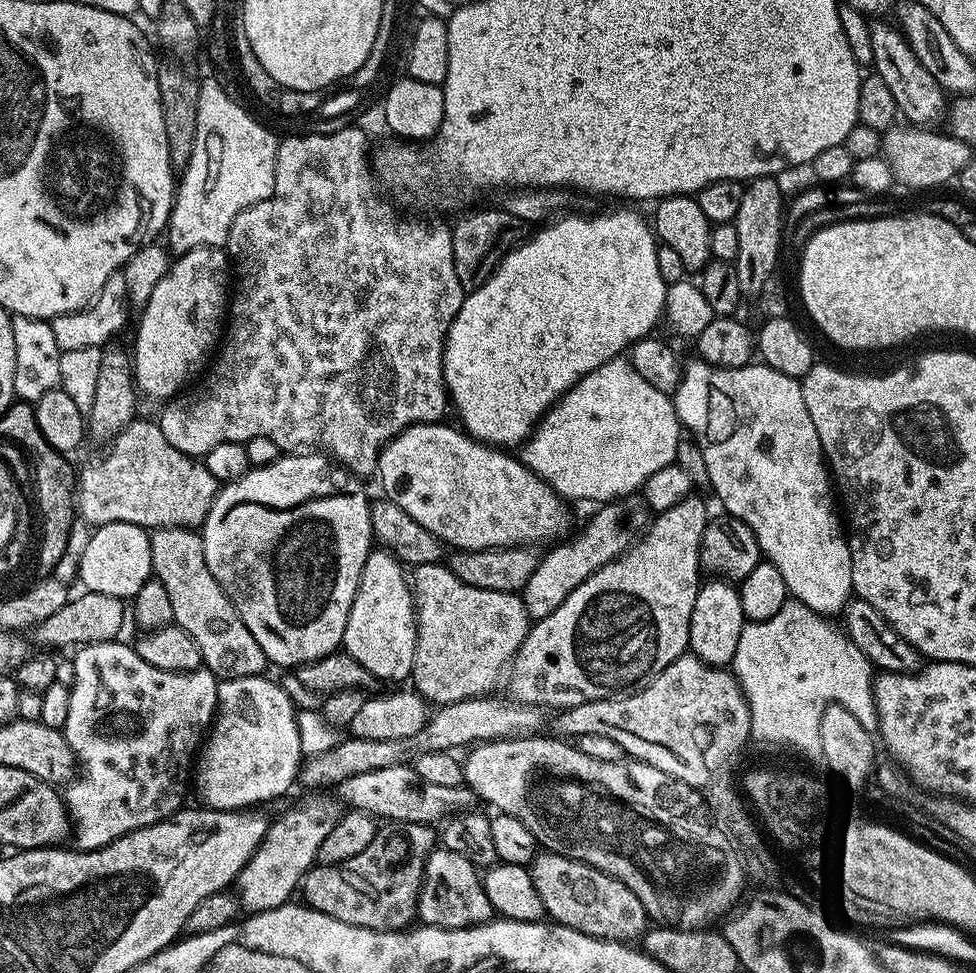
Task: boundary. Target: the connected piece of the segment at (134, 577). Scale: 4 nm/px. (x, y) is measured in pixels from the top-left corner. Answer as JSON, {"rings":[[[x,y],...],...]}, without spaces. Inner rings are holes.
{"rings":[[[130,522],[99,525],[80,552],[80,580],[83,591],[131,598],[153,575],[152,537],[145,529]]]}

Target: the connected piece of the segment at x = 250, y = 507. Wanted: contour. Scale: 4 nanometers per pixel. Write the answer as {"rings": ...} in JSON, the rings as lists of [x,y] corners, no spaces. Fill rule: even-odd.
{"rings":[[[281,454],[274,462],[261,468],[249,467],[248,473],[234,482],[224,484],[217,491],[216,501],[210,506],[208,516],[202,525],[206,566],[210,566],[210,574],[222,586],[222,590],[232,599],[232,605],[238,610],[246,630],[254,634],[254,642],[262,646],[266,658],[273,665],[281,664],[289,670],[302,664],[309,664],[318,658],[337,651],[344,643],[344,631],[352,603],[358,590],[358,582],[362,578],[362,566],[366,566],[366,558],[374,548],[372,535],[372,510],[368,492],[363,488],[361,477],[351,473],[347,468],[333,462],[324,454]]]}

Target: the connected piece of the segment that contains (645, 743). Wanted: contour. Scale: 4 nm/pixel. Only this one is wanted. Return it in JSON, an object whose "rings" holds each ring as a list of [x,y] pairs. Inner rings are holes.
{"rings":[[[691,654],[679,656],[674,662],[670,662],[670,666],[666,666],[666,670],[659,672],[653,680],[648,681],[647,684],[635,692],[613,696],[607,700],[588,700],[585,704],[575,704],[572,708],[557,711],[553,716],[556,716],[552,720],[551,735],[553,737],[579,738],[586,734],[606,734],[606,738],[614,738],[614,742],[618,742],[618,746],[622,746],[622,750],[631,759],[639,760],[642,764],[654,766],[658,770],[662,770],[666,774],[678,778],[682,782],[686,782],[690,787],[697,790],[703,789],[710,782],[710,770],[713,769],[710,768],[710,744],[714,742],[716,736],[752,736],[748,704],[744,701],[744,693],[740,691],[740,683],[736,680],[735,675],[723,667],[705,664],[703,660]]]}

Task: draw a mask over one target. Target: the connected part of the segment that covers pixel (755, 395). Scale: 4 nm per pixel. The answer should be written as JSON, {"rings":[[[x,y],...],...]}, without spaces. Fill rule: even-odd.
{"rings":[[[693,359],[692,365],[683,369],[680,377],[680,385],[674,393],[676,405],[676,417],[680,419],[685,429],[692,431],[696,444],[700,447],[700,456],[704,459],[704,468],[708,471],[708,480],[716,491],[718,499],[724,503],[724,508],[729,517],[733,520],[741,520],[748,524],[750,530],[756,536],[756,541],[761,553],[766,557],[767,563],[778,566],[778,574],[782,574],[782,582],[786,582],[789,593],[795,599],[800,600],[810,610],[821,614],[843,613],[849,603],[852,591],[852,546],[849,537],[846,535],[846,528],[840,525],[836,517],[836,500],[834,495],[834,480],[830,475],[830,469],[826,463],[824,447],[818,438],[818,430],[814,430],[814,418],[810,418],[810,410],[806,410],[806,398],[802,398],[800,380],[795,376],[787,376],[778,370],[774,370],[763,362],[753,362],[741,368],[715,368],[713,364],[706,364],[703,360]]]}

